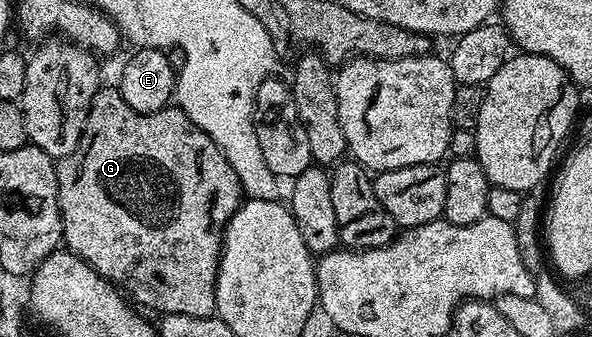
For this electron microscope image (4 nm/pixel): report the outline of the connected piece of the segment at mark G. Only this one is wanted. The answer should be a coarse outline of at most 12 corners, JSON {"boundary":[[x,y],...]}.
{"boundary":[[100,87],[58,161],[66,251],[216,315],[245,197],[180,108]]}

